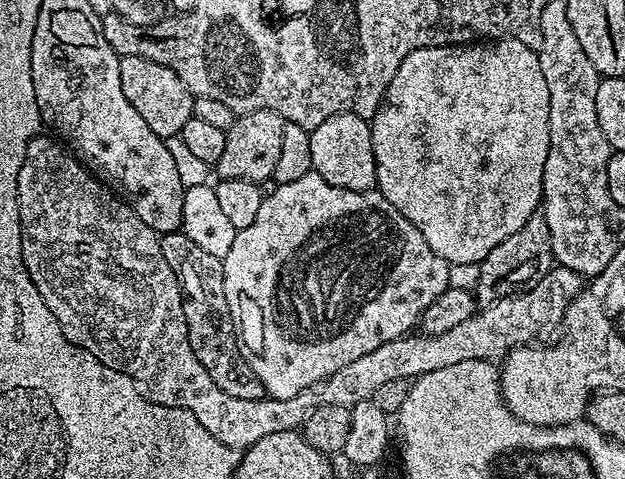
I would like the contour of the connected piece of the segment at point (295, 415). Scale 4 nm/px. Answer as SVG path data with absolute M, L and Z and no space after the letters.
M45 134L34 136L27 146L17 175L21 257L31 282L35 282L35 290L39 290L43 302L47 302L47 310L51 310L55 322L61 328L61 333L72 344L87 349L94 361L107 366L109 371L127 374L149 403L171 406L178 412L189 413L192 419L203 422L202 430L208 430L212 436L219 438L221 444L231 446L234 450L247 449L266 434L279 434L279 430L298 431L311 410L319 410L319 406L352 408L354 404L371 400L375 389L386 382L412 381L423 374L431 374L431 370L443 370L443 366L455 366L468 360L504 361L511 350L540 341L544 332L551 331L556 324L558 327L565 319L567 306L571 306L583 287L583 278L579 273L555 266L543 274L543 278L539 278L539 282L535 282L535 286L531 286L527 292L514 292L512 296L503 296L494 304L478 307L473 316L467 318L467 322L459 322L459 326L443 330L443 334L406 334L398 340L383 342L375 346L371 354L363 354L363 358L355 358L355 362L339 366L339 370L335 370L335 374L326 380L307 386L307 390L295 394L295 398L234 398L232 394L227 394L227 390L219 390L219 386L215 386L215 378L203 370L203 362L199 362L199 358L195 358L195 350L191 350L187 318L183 314L181 283L163 254L159 233L151 230L151 226L139 218L132 204L98 180L68 147L53 140L48 140Z

